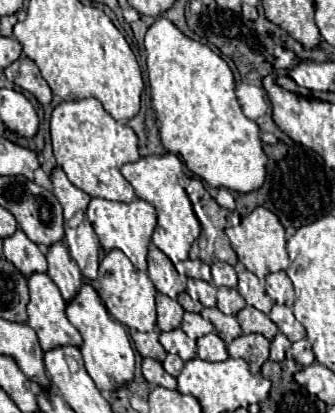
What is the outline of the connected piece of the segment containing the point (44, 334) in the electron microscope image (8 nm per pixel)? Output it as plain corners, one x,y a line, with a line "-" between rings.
31,274
27,278
29,282
29,304
27,324
37,332
41,348
51,350
57,346
79,346
81,334
79,330
67,320
65,316
65,300
55,288
55,282
49,278
49,274

